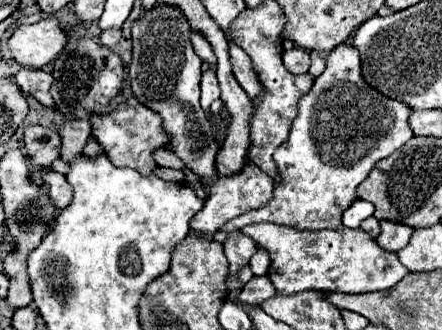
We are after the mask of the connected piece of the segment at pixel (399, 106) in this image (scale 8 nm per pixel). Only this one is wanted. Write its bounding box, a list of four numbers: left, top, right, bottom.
[221,45,413,231]

